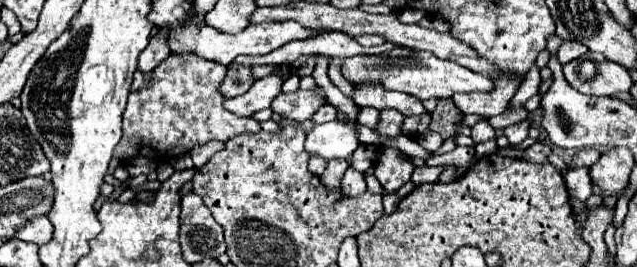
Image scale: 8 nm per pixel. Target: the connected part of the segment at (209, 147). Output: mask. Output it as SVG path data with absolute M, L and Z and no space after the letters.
M208 142L206 146L196 146L194 150L190 150L192 162L196 168L202 168L216 152L224 150L224 142Z

